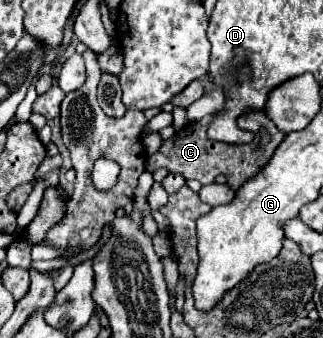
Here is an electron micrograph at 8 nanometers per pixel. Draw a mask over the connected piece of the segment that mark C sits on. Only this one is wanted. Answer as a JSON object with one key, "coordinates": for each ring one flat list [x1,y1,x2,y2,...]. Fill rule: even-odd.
{"coordinates":[[205,116,197,122,189,122,181,132,177,132,173,138,165,140,161,150,153,156,149,156,149,164,147,170,157,170,157,168,167,168,169,172,181,174,185,178,195,178,201,184,211,184,215,180,217,174,225,174,227,176,227,184,229,188,237,190,243,182,247,182,249,178,257,176,263,166,271,160,273,152,277,150,277,146,283,142,285,134,265,116,265,128,271,134,271,142,267,146,263,146,261,150,253,150,253,144,225,144,225,142,215,142,207,136,207,126,213,120,213,116]]}

